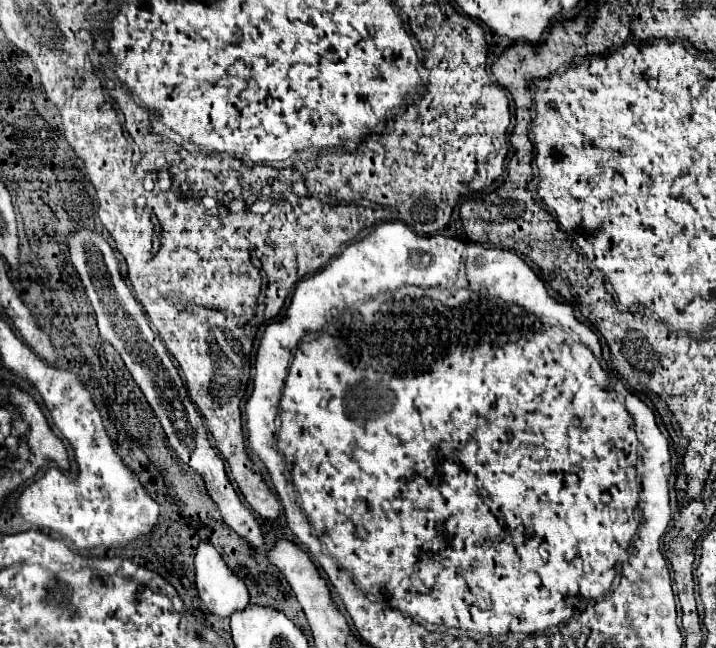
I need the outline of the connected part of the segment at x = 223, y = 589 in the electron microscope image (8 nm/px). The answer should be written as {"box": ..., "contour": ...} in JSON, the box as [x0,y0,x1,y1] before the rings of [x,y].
{"box":[196,541,248,619],"contour":[[[200,541],[198,549],[196,549],[196,589],[200,599],[204,601],[206,609],[220,617],[220,619],[228,619],[232,617],[236,611],[244,611],[248,605],[248,589],[244,585],[244,581],[240,577],[236,577],[224,563],[222,555],[208,543],[208,541]]]}

